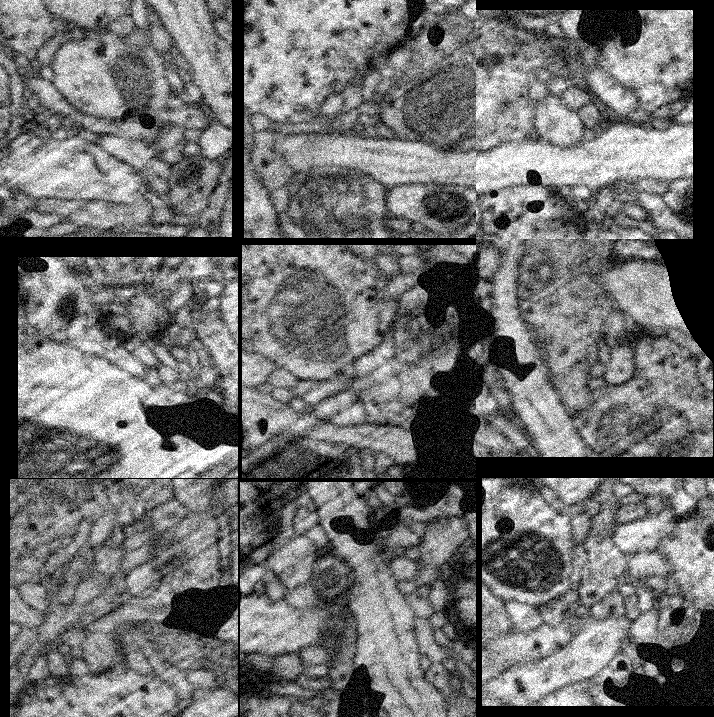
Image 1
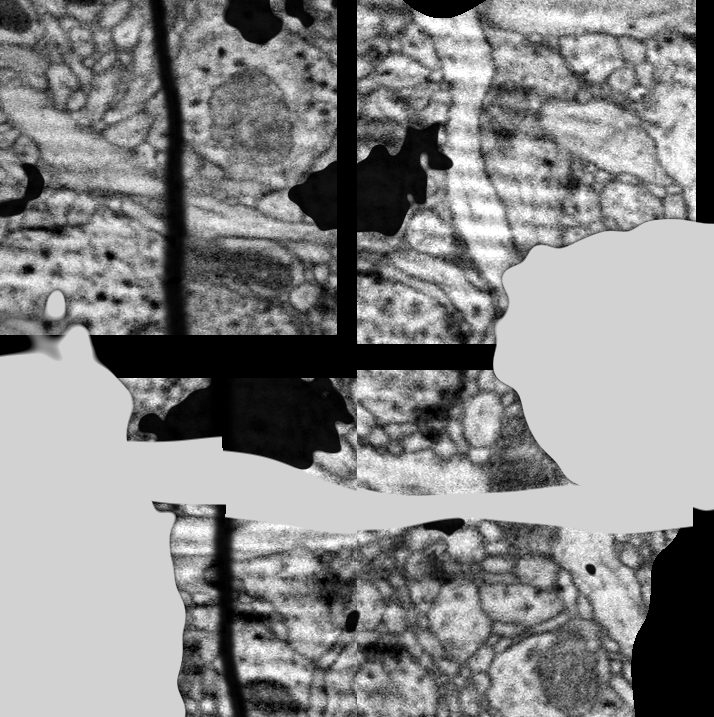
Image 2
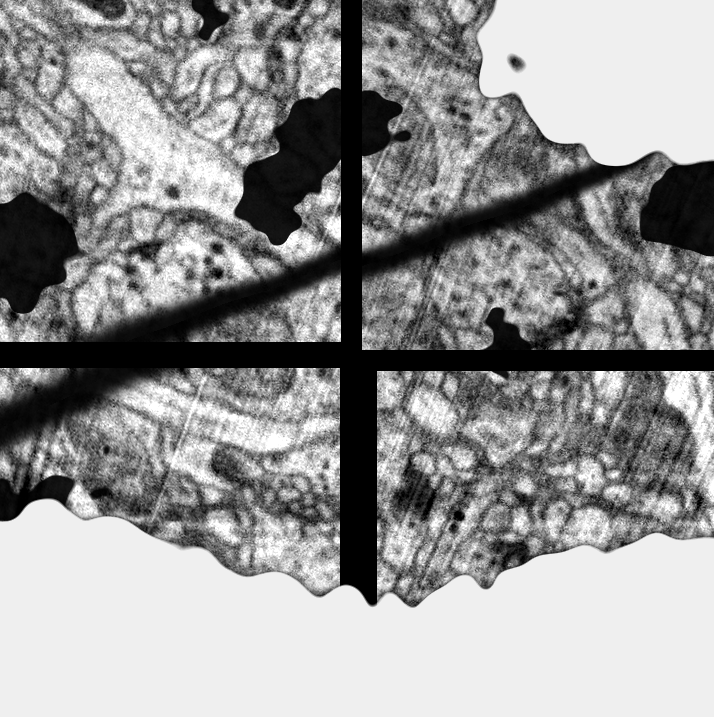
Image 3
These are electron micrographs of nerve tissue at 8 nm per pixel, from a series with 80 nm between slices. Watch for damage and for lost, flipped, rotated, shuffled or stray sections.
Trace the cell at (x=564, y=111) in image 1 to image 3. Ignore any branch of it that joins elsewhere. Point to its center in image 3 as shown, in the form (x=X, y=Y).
(x=431, y=408)

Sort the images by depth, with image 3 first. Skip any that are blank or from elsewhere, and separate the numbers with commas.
3, 2, 1

